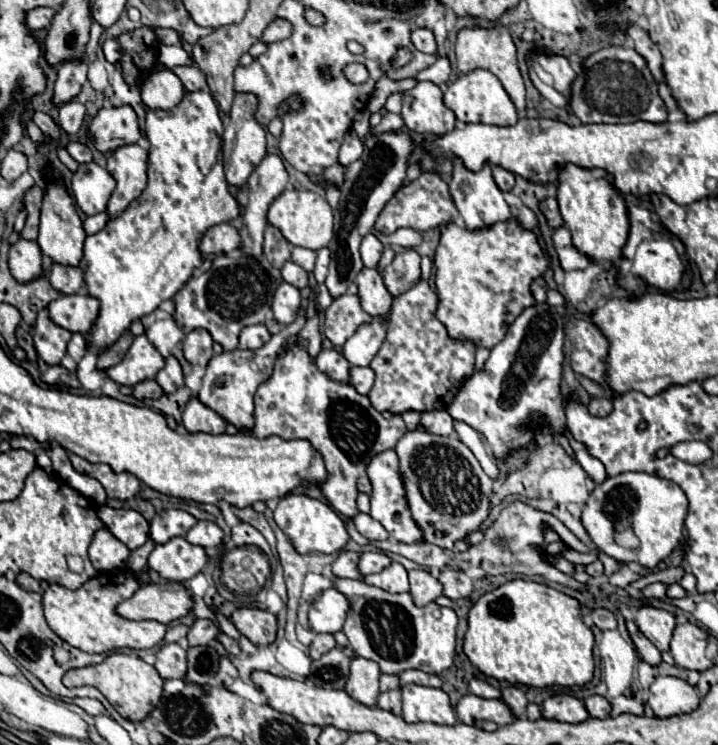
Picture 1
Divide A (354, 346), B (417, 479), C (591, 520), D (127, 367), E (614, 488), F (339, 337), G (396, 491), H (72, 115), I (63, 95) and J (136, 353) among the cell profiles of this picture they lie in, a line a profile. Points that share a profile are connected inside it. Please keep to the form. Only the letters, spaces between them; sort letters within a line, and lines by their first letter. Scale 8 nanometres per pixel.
A
B
C E
D J
F
G
H
I

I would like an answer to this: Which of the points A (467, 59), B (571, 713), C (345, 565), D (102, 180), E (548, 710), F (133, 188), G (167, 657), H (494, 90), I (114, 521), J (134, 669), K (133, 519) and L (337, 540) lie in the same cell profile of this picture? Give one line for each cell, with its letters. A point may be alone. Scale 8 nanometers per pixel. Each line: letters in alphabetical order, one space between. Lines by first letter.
A
B E
C
D
F
G
H
I K
J
L

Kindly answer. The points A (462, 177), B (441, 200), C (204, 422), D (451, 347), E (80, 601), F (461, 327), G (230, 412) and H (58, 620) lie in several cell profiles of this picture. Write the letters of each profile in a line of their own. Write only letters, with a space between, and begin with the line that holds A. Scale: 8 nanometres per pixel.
A
B
C
D
E H
F
G

